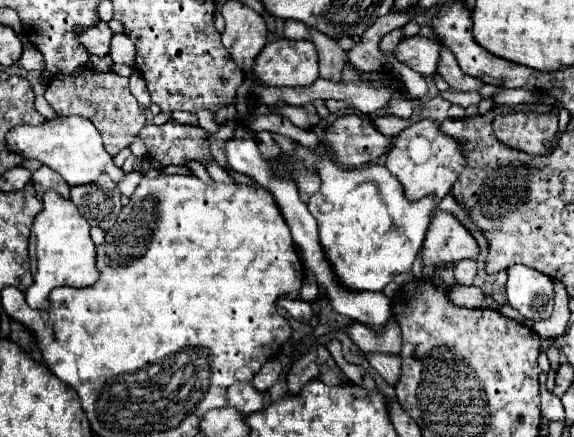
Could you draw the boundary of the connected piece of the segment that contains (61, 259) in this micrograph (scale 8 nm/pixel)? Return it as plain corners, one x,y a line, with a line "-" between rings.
46,192
44,210
36,216
30,234
30,270
34,284
26,290
26,302
36,310
50,310
48,294
58,286
90,286
100,278
96,268
96,246
90,238
90,224
78,208
58,192

